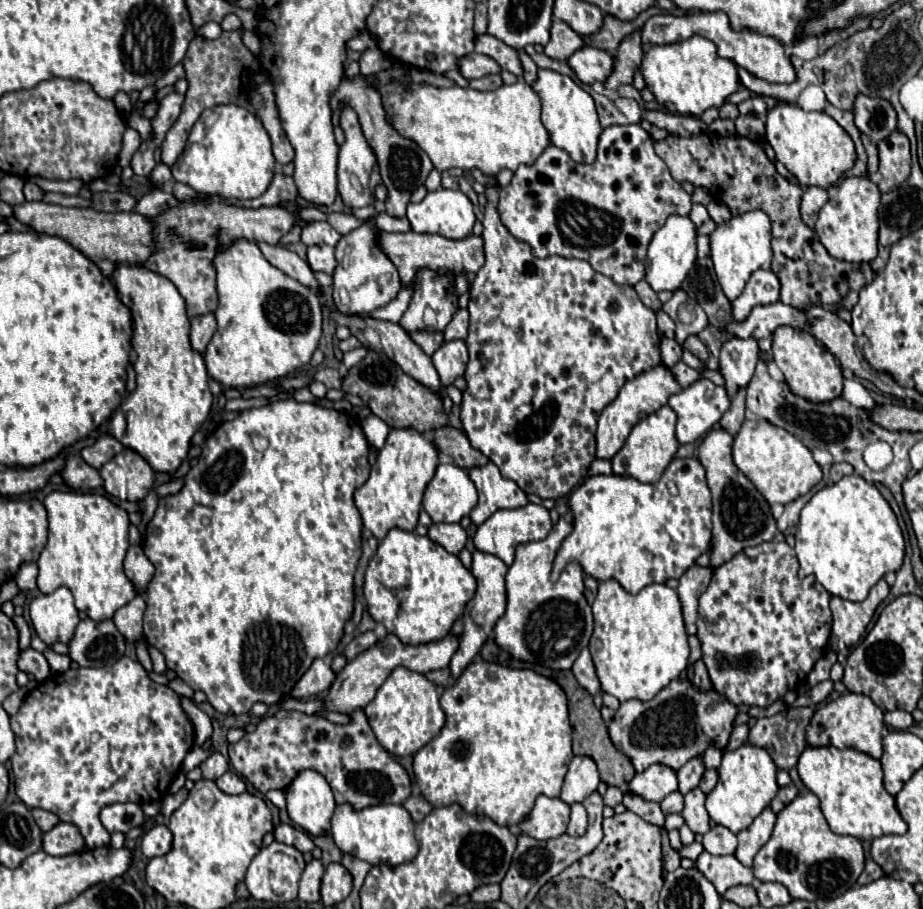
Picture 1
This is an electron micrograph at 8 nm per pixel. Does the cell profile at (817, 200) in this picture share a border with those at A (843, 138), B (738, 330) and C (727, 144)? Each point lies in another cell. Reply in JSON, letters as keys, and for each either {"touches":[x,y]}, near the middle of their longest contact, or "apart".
{"A":{"touches":[818,187]},"B":"apart","C":{"touches":[800,212]}}

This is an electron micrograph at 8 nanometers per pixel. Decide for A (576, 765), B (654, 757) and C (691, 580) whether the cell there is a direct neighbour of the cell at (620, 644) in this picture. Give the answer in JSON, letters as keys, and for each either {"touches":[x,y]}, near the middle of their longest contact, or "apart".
{"A":"apart","B":{"touches":[651,697]},"C":{"touches":[681,612]}}

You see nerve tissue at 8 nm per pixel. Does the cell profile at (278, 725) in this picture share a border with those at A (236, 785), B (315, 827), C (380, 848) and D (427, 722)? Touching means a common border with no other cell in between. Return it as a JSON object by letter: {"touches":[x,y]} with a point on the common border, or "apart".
{"A":{"touches":[236,772]},"B":{"touches":[322,777]},"C":{"touches":[368,806]},"D":{"touches":[376,736]}}

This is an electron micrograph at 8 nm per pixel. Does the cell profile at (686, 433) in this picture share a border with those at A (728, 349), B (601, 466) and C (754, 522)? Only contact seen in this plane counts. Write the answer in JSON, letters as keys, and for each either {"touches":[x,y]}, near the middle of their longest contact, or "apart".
{"A":{"touches":[727,393]},"B":"apart","C":{"touches":[704,436]}}

